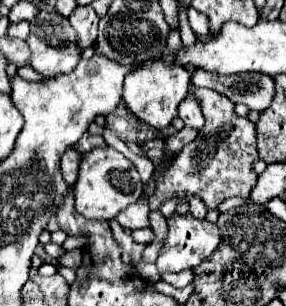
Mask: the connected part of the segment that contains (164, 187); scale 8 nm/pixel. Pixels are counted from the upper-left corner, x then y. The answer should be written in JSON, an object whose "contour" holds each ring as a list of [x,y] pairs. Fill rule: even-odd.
{"contour":[[[189,86],[189,90],[195,90],[195,96],[199,98],[205,116],[205,126],[199,136],[191,144],[183,146],[177,154],[171,154],[171,162],[167,168],[161,168],[167,158],[167,150],[161,138],[139,144],[143,156],[147,156],[155,164],[155,192],[149,198],[151,210],[159,210],[159,206],[169,198],[183,196],[197,196],[203,200],[207,210],[213,210],[227,198],[237,196],[247,200],[251,188],[257,182],[257,174],[253,170],[253,164],[259,160],[255,124],[247,118],[237,116],[233,102],[217,90],[195,86]]]}

